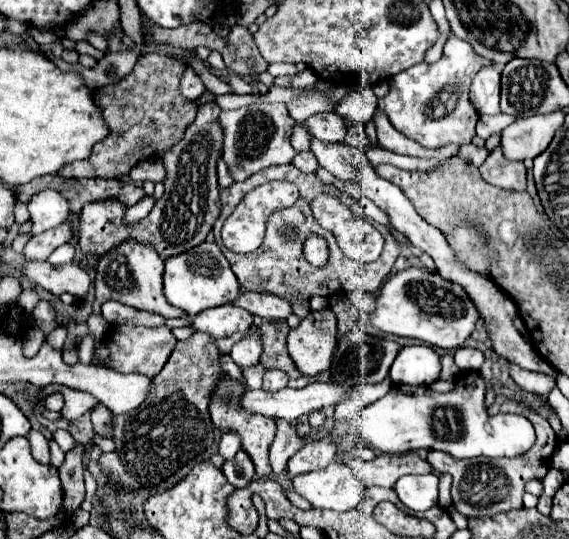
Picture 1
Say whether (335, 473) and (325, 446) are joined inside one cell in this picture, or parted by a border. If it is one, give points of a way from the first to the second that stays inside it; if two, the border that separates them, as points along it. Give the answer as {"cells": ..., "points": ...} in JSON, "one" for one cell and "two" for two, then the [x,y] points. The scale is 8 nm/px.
{"cells":"two","points":[[292,479],[294,478],[294,476],[297,476],[298,474],[305,474],[306,472],[323,470],[326,466],[329,466],[332,462],[334,462]]}

